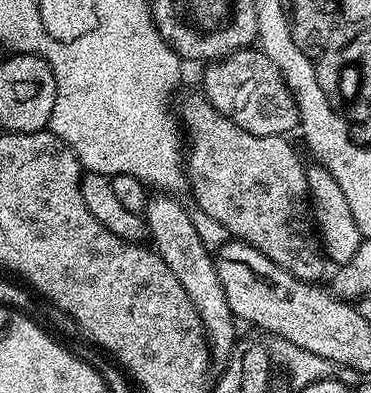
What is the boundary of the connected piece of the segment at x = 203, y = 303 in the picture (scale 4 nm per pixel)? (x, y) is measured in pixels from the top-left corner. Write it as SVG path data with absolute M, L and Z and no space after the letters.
M155 196L148 200L145 214L150 244L165 267L169 267L173 275L177 275L177 283L185 287L185 295L189 295L189 303L193 303L203 324L203 334L207 336L207 350L211 352L212 362L222 367L229 359L237 340L237 319L229 307L229 299L225 299L225 289L221 287L212 250L197 235L194 216L190 212L187 214L187 209L179 202L178 196Z

